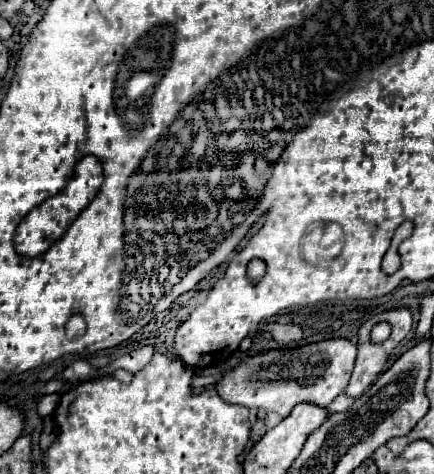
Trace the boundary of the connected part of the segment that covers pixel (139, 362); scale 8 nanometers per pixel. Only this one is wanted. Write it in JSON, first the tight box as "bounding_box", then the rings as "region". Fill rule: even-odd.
{"bounding_box":[102,344,154,374],"region":[[[152,344],[140,346],[138,350],[134,350],[134,352],[130,352],[130,354],[124,354],[122,358],[114,360],[112,364],[108,364],[108,366],[102,368],[102,370],[104,370],[104,372],[112,372],[112,370],[116,370],[116,368],[124,368],[124,370],[128,370],[128,372],[134,374],[134,372],[142,370],[142,368],[150,362],[152,354],[154,354],[154,346],[152,346]]]}

